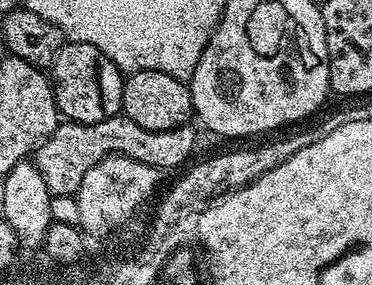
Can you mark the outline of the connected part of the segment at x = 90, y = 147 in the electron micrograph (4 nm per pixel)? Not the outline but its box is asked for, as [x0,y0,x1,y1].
[34,116,196,196]

